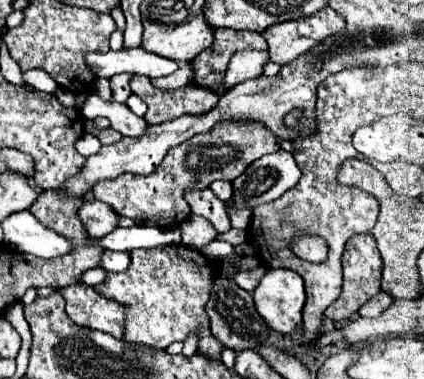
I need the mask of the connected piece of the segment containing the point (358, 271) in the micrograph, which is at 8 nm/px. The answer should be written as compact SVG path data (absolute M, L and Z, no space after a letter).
M358 234L354 238L350 238L350 242L346 244L346 250L342 254L342 266L344 266L344 286L342 286L342 294L340 298L326 308L326 316L334 322L346 322L354 316L354 312L358 312L358 308L370 300L372 296L376 296L382 288L380 288L380 278L382 278L382 258L380 252L376 248L376 242L370 234Z

